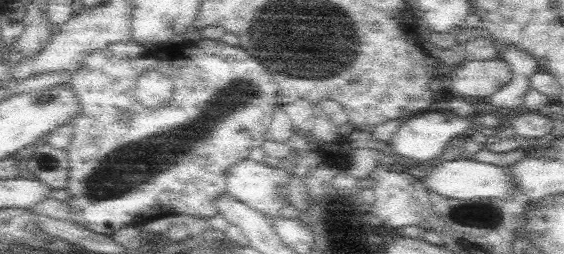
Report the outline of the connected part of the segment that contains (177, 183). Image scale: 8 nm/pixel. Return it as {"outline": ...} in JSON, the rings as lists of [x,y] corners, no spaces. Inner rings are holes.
{"outline":[[[202,39],[202,41],[196,42],[184,41],[176,45],[167,44],[156,49],[166,49],[166,51],[160,51],[156,55],[152,55],[152,53],[147,51],[140,55],[140,57],[123,59],[114,55],[108,47],[106,49],[98,49],[98,51],[92,51],[86,57],[86,61],[84,61],[83,67],[79,68],[79,71],[70,75],[69,85],[76,93],[76,99],[80,103],[80,112],[78,112],[78,116],[74,116],[67,123],[67,125],[74,127],[74,137],[67,149],[70,168],[68,168],[68,185],[65,189],[68,192],[67,203],[70,207],[69,220],[85,229],[96,231],[100,235],[111,235],[111,233],[127,226],[142,227],[153,218],[158,218],[165,214],[183,213],[208,220],[218,216],[220,211],[214,205],[214,200],[218,196],[222,196],[224,192],[228,192],[228,187],[226,187],[226,174],[228,174],[228,170],[232,169],[232,166],[240,162],[240,160],[246,160],[248,154],[250,154],[250,148],[262,145],[269,137],[273,113],[278,105],[279,87],[273,76],[268,72],[268,69],[263,67],[262,63],[256,57],[252,57],[248,51],[244,51],[242,46],[234,47],[234,45],[228,45],[224,39],[218,39],[218,41]],[[149,70],[155,70],[162,73],[162,75],[168,75],[175,84],[174,95],[168,101],[168,105],[158,107],[158,109],[144,107],[136,95],[137,79],[140,78],[142,73]],[[122,113],[130,115],[130,119],[123,119]]]}

